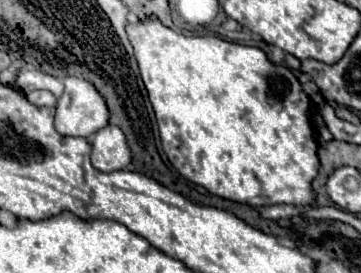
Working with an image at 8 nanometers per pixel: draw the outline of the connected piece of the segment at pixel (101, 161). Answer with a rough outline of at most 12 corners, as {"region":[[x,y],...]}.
{"region":[[118,126],[92,136],[92,166],[124,170],[132,162]]}

